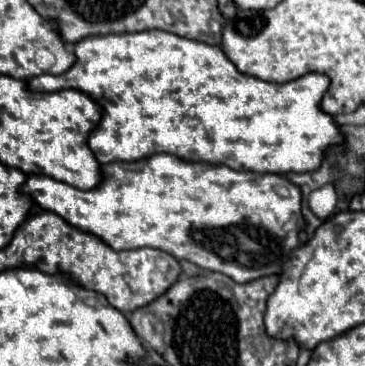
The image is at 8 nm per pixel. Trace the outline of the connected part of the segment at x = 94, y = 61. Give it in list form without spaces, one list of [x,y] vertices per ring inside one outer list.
[[[161,29],[85,37],[75,43],[73,51],[77,63],[69,71],[61,75],[39,75],[27,83],[31,91],[79,89],[103,107],[103,119],[97,131],[89,135],[89,147],[101,165],[109,161],[141,161],[141,157],[149,157],[149,153],[173,153],[183,161],[227,165],[259,175],[287,175],[317,171],[325,159],[325,151],[345,143],[335,117],[321,109],[321,99],[331,85],[323,73],[307,73],[283,85],[267,83],[241,73],[221,47],[177,37]]]

